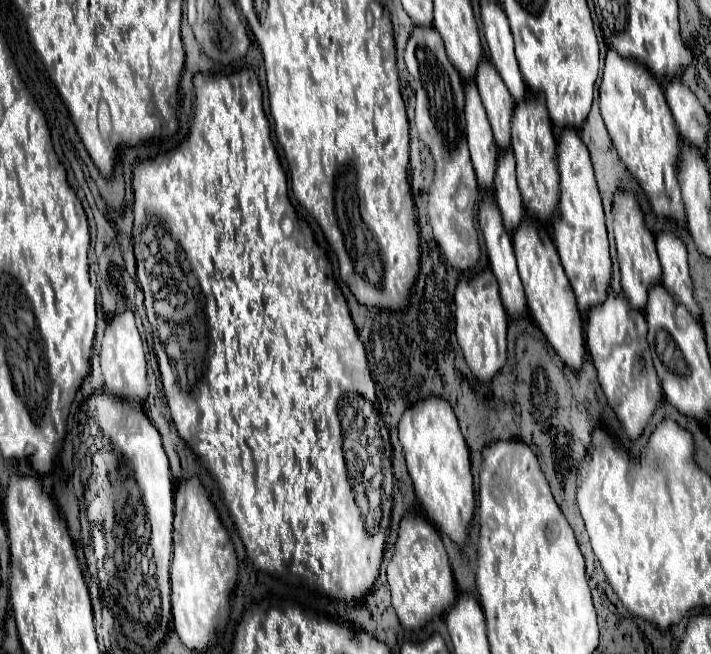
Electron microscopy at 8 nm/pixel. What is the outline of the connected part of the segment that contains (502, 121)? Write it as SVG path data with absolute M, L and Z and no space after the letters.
M486 58L480 62L478 72L476 72L476 86L480 90L482 104L486 108L488 120L494 130L494 138L500 150L510 146L510 120L514 112L514 100L504 86L504 80L500 74L494 70L492 62Z

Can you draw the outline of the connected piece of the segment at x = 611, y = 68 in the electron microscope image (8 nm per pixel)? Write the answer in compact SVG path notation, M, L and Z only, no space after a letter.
M610 48L606 54L606 66L600 84L600 110L622 162L640 182L658 216L662 214L682 224L684 204L676 178L680 134L672 122L672 114L668 110L660 82L646 66L636 60L626 60L614 48Z

